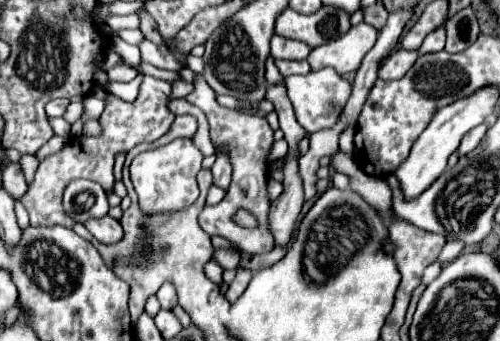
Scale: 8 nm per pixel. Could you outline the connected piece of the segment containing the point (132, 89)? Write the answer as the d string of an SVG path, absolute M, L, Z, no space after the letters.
M98 70L98 72L94 72L94 78L96 78L96 82L98 82L100 86L103 85L109 94L113 94L128 102L133 102L137 98L143 77L143 75L137 75L137 77L129 83L119 83L110 82L110 80L106 78L106 72L104 72L104 70Z

